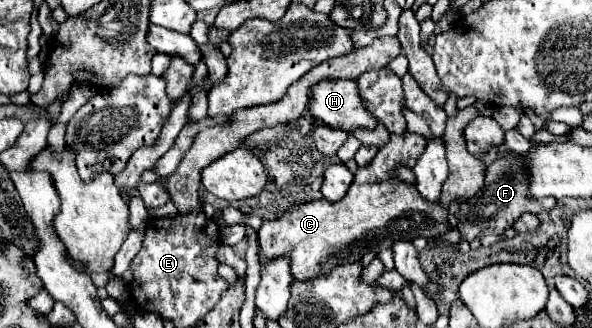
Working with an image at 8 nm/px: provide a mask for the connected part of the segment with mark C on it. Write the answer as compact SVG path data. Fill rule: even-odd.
M414 132L390 134L390 142L378 150L368 168L358 168L356 178L348 194L340 202L326 202L324 198L294 202L286 206L280 218L264 220L258 230L260 262L268 262L280 256L290 256L290 272L294 280L306 282L318 276L326 276L340 264L352 264L362 260L364 254L378 254L390 248L394 242L414 238L434 238L448 230L448 210L438 202L424 202L416 186L404 184L394 178L394 166L416 164L426 147L426 138ZM370 188L376 194L370 194Z

